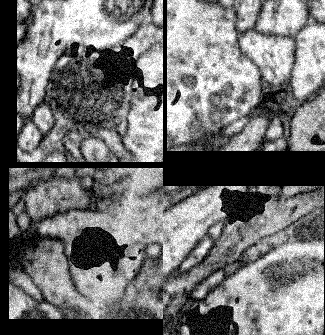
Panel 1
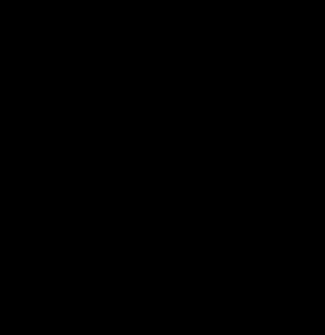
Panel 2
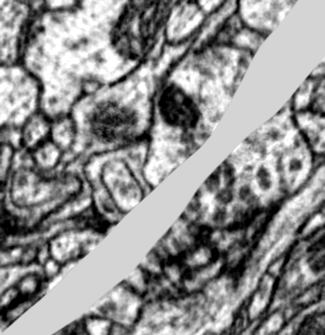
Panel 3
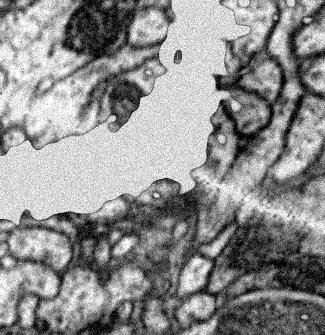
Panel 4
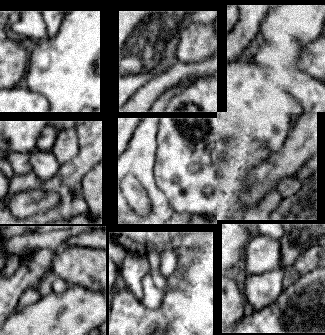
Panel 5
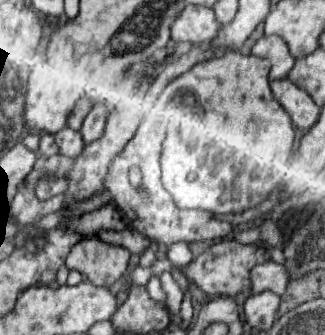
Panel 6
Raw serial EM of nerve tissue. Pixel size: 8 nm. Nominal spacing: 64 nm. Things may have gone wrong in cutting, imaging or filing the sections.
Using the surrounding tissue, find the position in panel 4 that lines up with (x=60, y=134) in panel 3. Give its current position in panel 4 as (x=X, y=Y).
(x=30, y=124)

